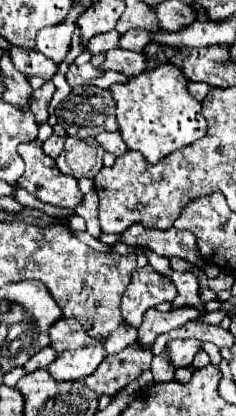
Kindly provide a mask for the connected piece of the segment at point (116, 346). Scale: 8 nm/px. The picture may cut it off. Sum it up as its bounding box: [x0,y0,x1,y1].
[104,324,138,354]

